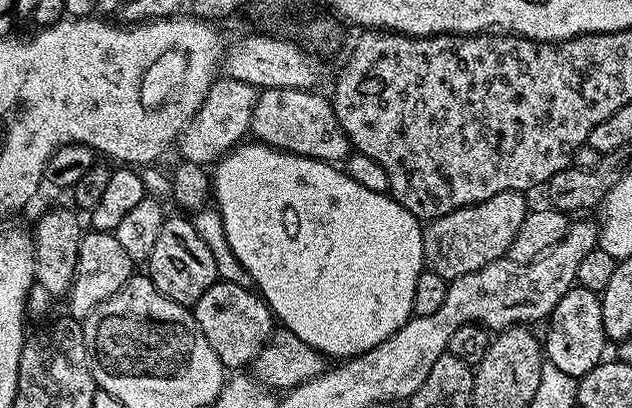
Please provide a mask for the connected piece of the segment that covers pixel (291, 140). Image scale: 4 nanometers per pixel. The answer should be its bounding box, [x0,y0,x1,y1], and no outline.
[249,88,350,162]

